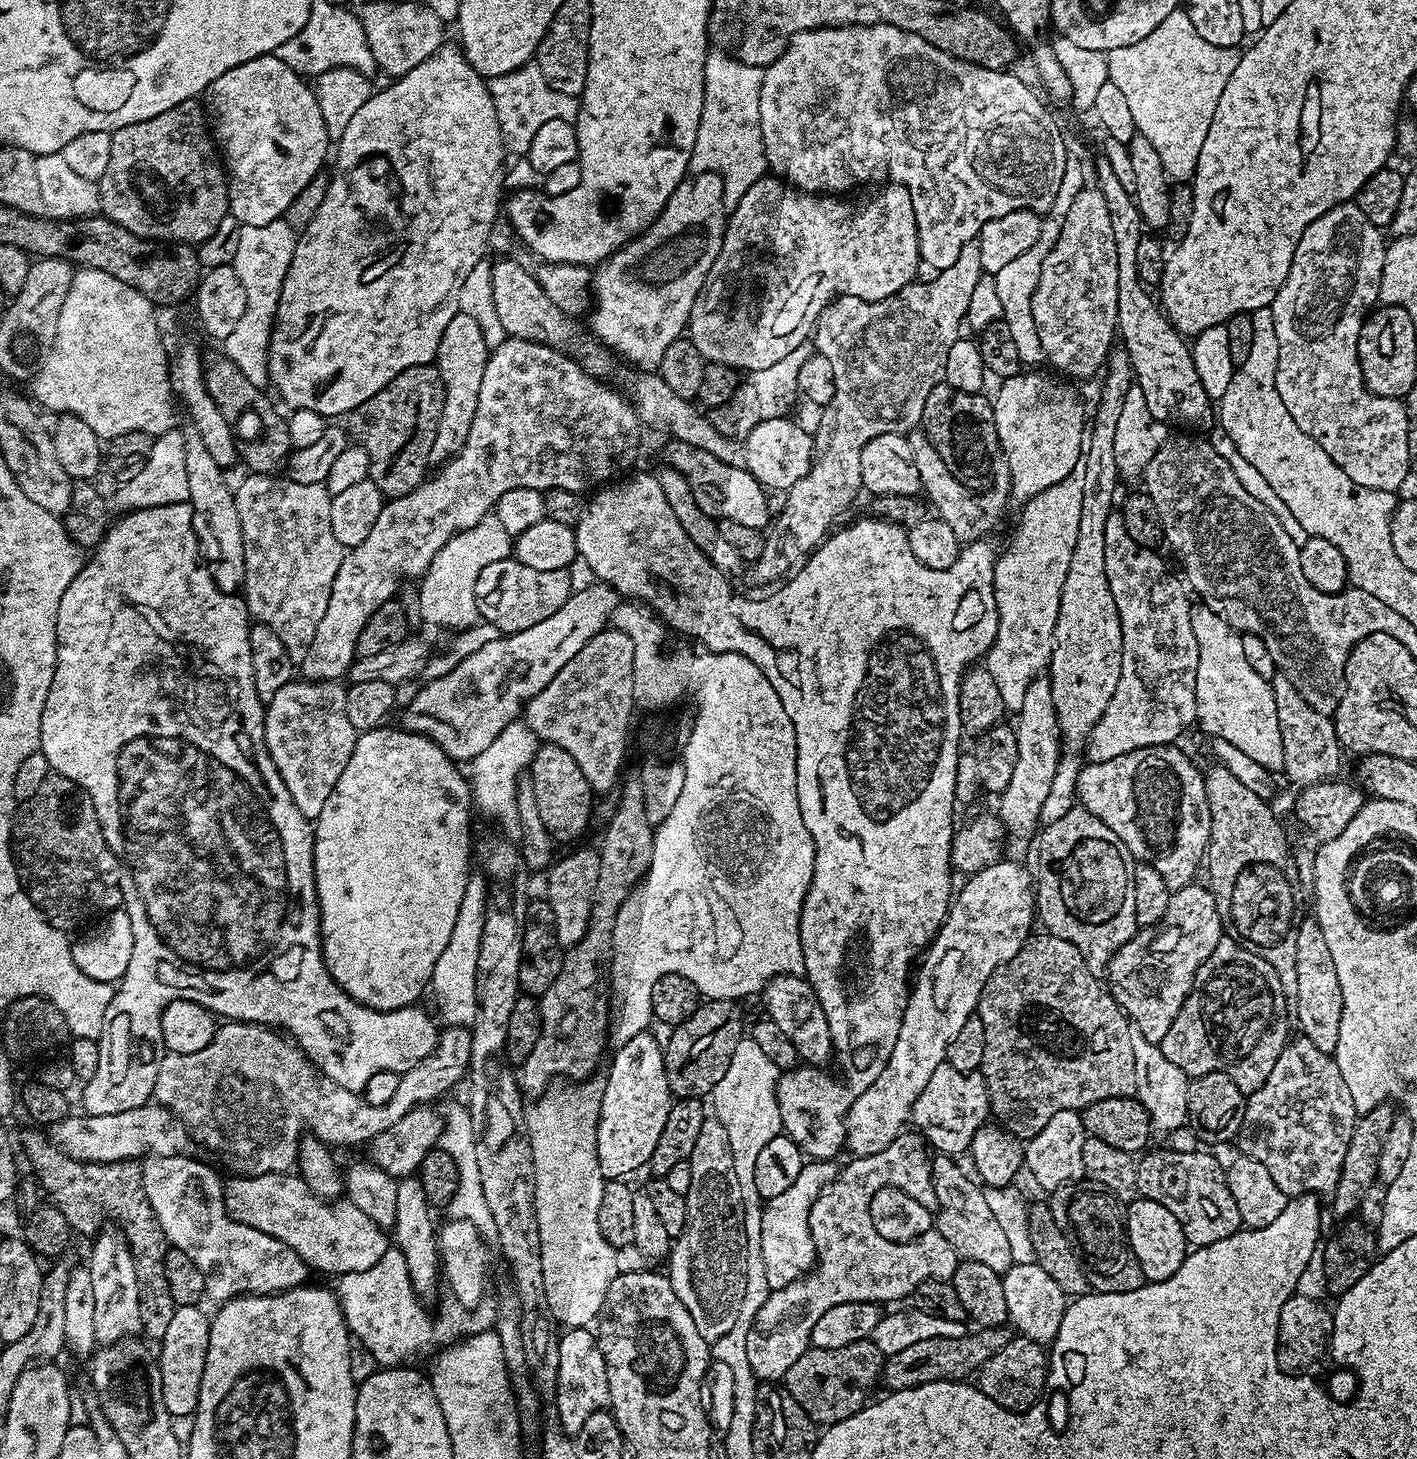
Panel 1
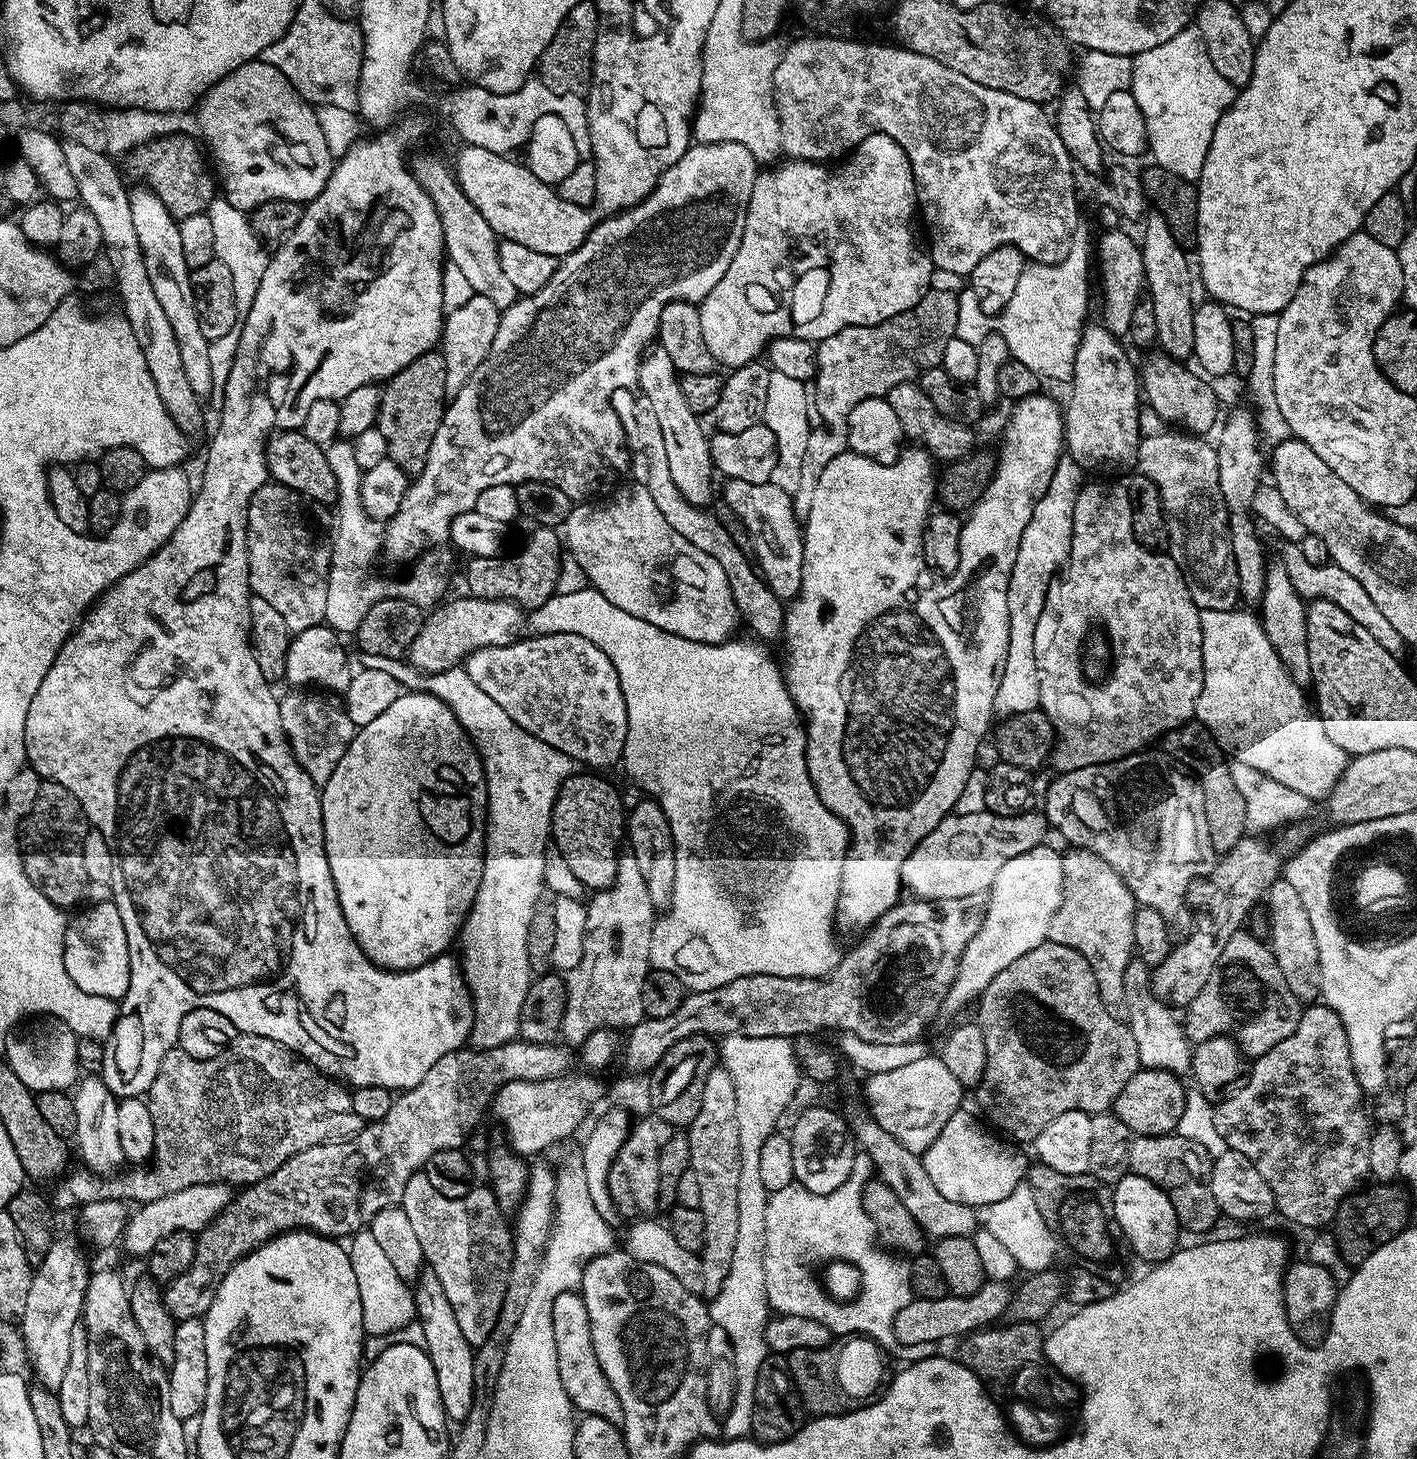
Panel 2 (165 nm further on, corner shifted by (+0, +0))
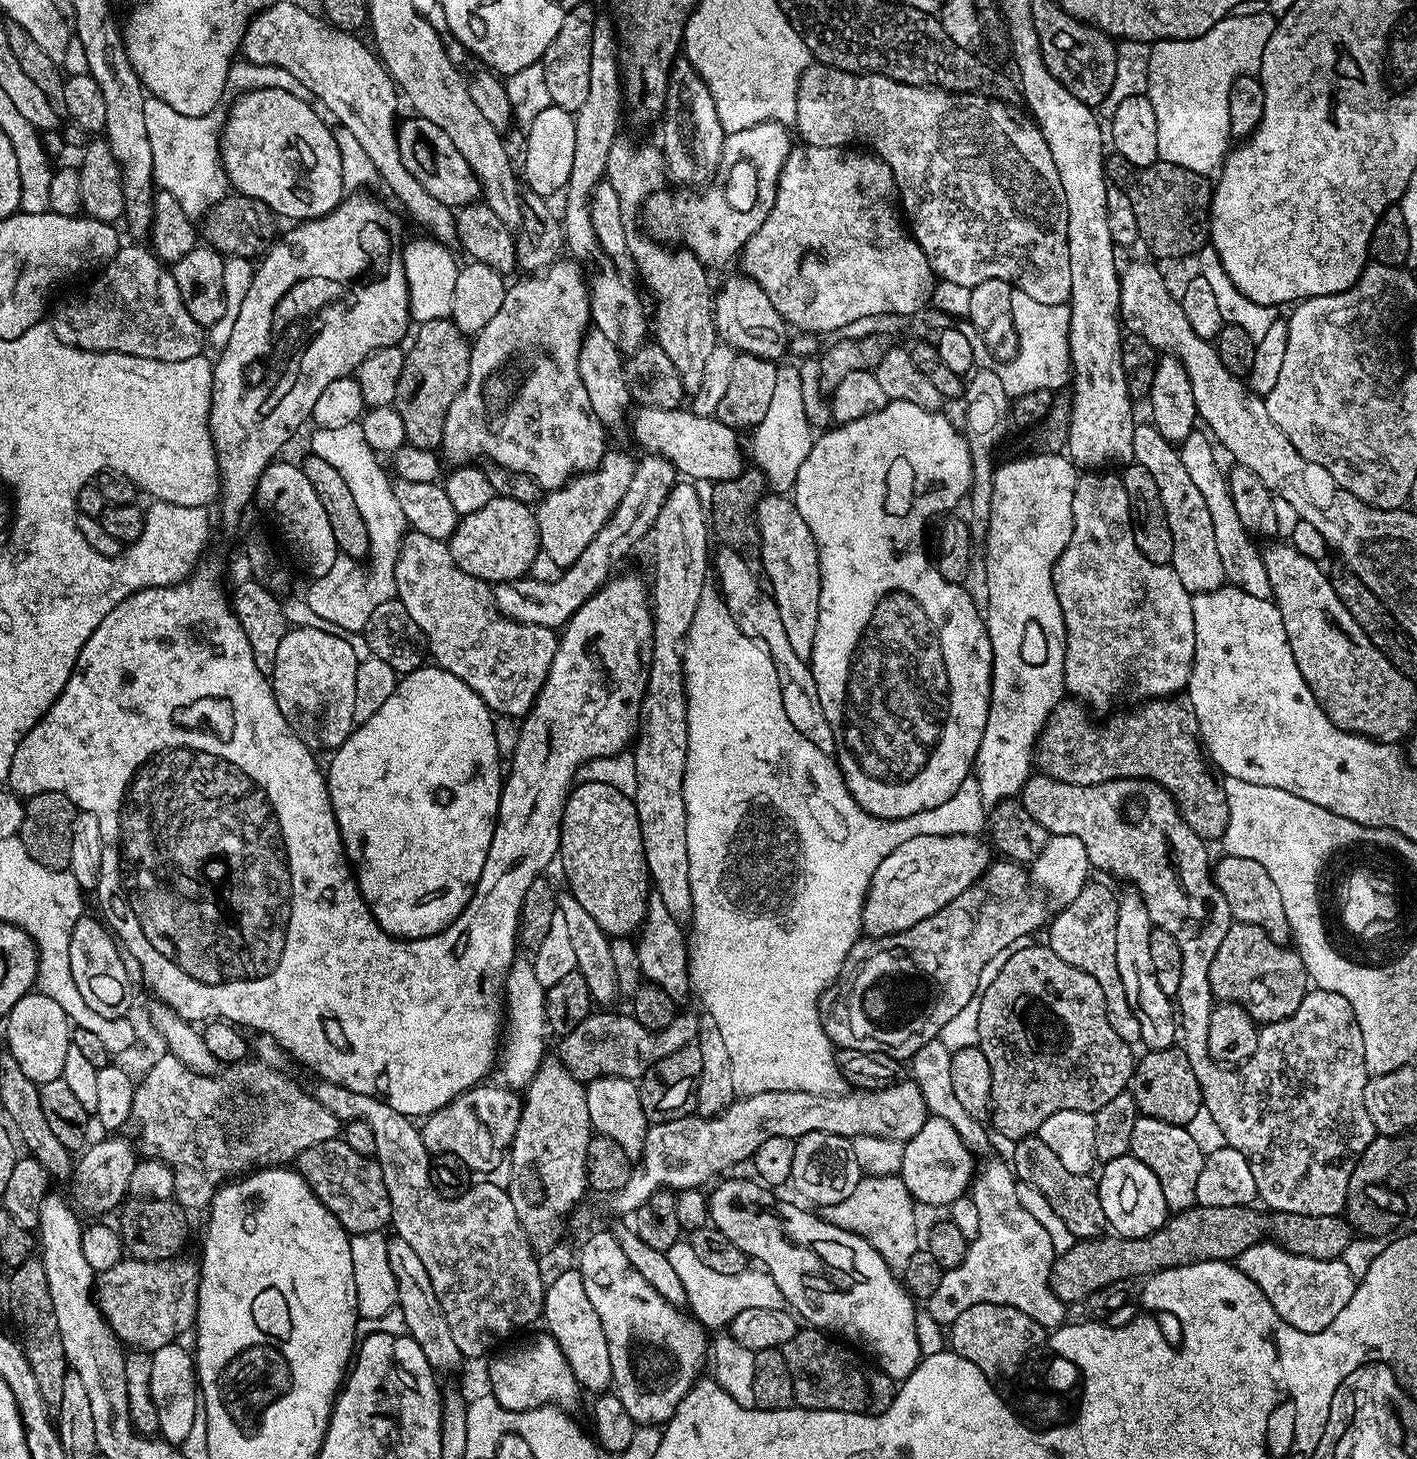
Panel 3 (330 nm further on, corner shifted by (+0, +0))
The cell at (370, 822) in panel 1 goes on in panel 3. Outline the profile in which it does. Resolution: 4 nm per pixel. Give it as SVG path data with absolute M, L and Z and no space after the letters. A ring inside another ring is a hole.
M425 666L401 675L394 694L386 698L386 703L378 710L378 714L371 716L365 724L356 724L346 742L342 742L342 746L331 753L332 761L329 762L328 768L326 764L326 779L330 802L344 843L346 860L354 869L360 896L367 902L373 918L386 934L396 936L400 940L421 940L424 936L439 937L442 930L446 930L459 918L474 894L496 829L502 787L500 748L496 745L496 724L492 719L492 709L486 706L486 702L482 702L478 694L474 694L474 690L470 690L470 686L466 686L466 682L462 682L462 678L454 678L454 674L439 666Z

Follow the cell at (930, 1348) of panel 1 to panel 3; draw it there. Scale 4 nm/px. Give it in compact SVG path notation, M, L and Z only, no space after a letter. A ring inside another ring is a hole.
M1193 1206L1184 1212L1175 1213L1156 1233L1148 1237L1124 1239L1115 1234L1108 1234L1103 1238L1091 1240L1077 1239L1076 1245L1066 1250L1066 1254L1057 1256L1052 1264L1050 1286L1059 1300L1064 1301L1067 1296L1077 1296L1081 1302L1084 1302L1090 1294L1111 1284L1117 1284L1120 1280L1131 1281L1132 1276L1147 1278L1167 1268L1190 1266L1207 1260L1235 1261L1250 1246L1267 1240L1279 1244L1290 1254L1298 1254L1315 1260L1339 1260L1346 1246L1350 1246L1350 1242L1354 1239L1354 1229L1343 1215L1314 1214L1311 1216L1310 1214L1286 1214L1264 1210L1255 1212L1254 1209L1255 1207L1252 1206L1206 1206L1205 1208Z

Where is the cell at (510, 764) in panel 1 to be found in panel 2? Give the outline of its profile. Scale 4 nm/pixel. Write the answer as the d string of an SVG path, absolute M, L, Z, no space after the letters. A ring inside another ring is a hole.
M462 666L432 675L424 674L419 679L419 691L428 692L450 706L484 764L488 787L488 818L484 830L482 882L460 930L458 959L464 969L468 993L472 996L472 1007L476 1009L475 1023L479 1025L472 1029L471 1047L497 1048L517 1039L522 1001L526 999L526 990L530 990L534 979L530 958L526 954L526 934L530 931L530 914L534 914L534 906L546 892L543 860L552 834L552 807L558 798L560 787L574 775L574 762L566 754L554 750L554 746L546 746L546 742L522 730L522 726L518 726L518 722L514 722L514 718L510 718L510 714L506 714L506 710L502 710L502 706L498 706L494 698L488 697L482 689L474 686L474 682L470 682Z

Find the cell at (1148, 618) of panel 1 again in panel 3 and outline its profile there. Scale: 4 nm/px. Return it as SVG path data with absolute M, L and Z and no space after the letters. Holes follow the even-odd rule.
M1088 470L1077 479L1074 486L1074 506L1072 507L1072 533L1066 550L1058 558L1052 571L1052 581L1060 609L1066 622L1068 637L1066 638L1066 662L1064 663L1064 686L1069 697L1075 698L1085 705L1096 708L1108 708L1115 696L1129 696L1132 702L1158 700L1165 696L1175 696L1183 693L1188 686L1194 662L1194 610L1192 609L1193 593L1182 586L1182 578L1172 568L1171 564L1155 564L1150 562L1138 550L1132 533L1130 518L1130 502L1126 498L1123 479L1119 475L1111 476L1108 470Z

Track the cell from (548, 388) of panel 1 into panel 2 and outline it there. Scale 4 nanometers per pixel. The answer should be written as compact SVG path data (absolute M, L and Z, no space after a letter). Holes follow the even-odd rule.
M722 142L721 144L698 144L693 143L686 150L686 154L682 154L682 158L678 162L674 162L674 166L670 166L670 170L666 170L662 174L662 178L654 186L654 190L650 195L632 208L625 208L623 212L617 212L615 216L610 216L601 219L593 228L589 236L584 239L582 246L578 246L578 250L574 250L571 254L563 257L557 263L554 274L546 282L546 286L542 286L537 290L533 296L521 295L512 303L509 308L503 309L500 313L500 321L498 322L498 334L494 334L494 343L490 346L490 354L486 354L486 358L482 358L482 366L478 366L478 370L474 370L474 374L470 374L470 378L466 382L466 386L462 386L462 390L458 390L456 396L451 397L447 401L444 409L444 417L438 426L438 434L434 434L434 442L430 442L430 454L426 454L426 466L422 466L422 470L417 474L414 479L409 483L406 490L406 498L402 498L402 506L398 506L398 514L394 514L392 519L387 521L387 524L382 530L382 540L388 548L396 556L412 556L411 558L419 557L421 554L429 551L433 546L440 546L440 544L449 539L452 523L454 518L458 518L458 514L466 514L467 512L475 509L478 502L478 494L482 494L482 490L487 490L489 486L502 486L503 484L521 484L522 482L530 482L537 480L538 482L550 482L554 486L558 486L558 490L563 490L573 502L583 501L585 498L592 498L597 495L596 492L599 488L604 488L607 484L615 485L620 475L627 473L630 468L630 453L628 451L628 439L624 433L624 424L618 418L618 414L612 405L612 395L614 390L619 388L632 388L636 384L636 379L639 376L640 361L644 359L646 349L657 339L657 332L659 330L660 319L662 318L662 310L668 303L674 303L675 300L699 302L706 298L706 294L710 294L710 290L714 290L714 286L718 286L719 280L722 279L722 274L726 274L726 266L730 266L730 262L734 258L734 254L738 254L738 242L742 242L742 230L746 226L746 210L750 202L750 194L754 194L754 182L758 175L758 165L754 154L750 154L750 150L746 150L746 146L735 144L734 142Z

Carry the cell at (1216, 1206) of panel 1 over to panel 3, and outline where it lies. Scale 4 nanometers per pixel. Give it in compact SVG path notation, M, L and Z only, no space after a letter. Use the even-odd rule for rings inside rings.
M1137 1115L1134 1122L1134 1130L1130 1133L1131 1155L1136 1156L1154 1172L1158 1178L1158 1185L1162 1186L1163 1197L1166 1198L1166 1206L1169 1213L1184 1212L1196 1204L1196 1187L1198 1186L1198 1174L1202 1174L1205 1149L1200 1149L1200 1144L1188 1133L1189 1129L1183 1124L1171 1124L1162 1122L1158 1118Z

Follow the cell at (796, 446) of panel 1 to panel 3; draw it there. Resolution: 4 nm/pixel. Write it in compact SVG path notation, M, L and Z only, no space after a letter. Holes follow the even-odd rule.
M640 406L635 412L631 417L632 432L636 435L637 442L644 447L643 451L663 455L675 466L681 477L692 482L715 482L729 480L744 471L746 461L740 453L737 429L726 426L715 416L696 417L683 407L662 410Z

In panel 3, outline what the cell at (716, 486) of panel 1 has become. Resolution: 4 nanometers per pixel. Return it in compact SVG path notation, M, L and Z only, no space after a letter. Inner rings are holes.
M765 494L756 503L756 524L760 528L762 572L772 593L772 600L778 606L790 646L798 653L798 658L811 661L814 634L818 634L820 559L810 534L810 526L802 522L802 514L798 514L795 499L784 494Z

